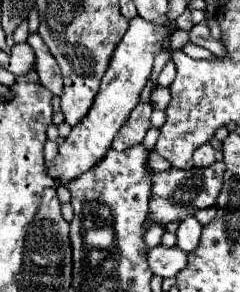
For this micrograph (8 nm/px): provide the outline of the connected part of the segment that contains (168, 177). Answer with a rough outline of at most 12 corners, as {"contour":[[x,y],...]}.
{"contour":[[224,162],[156,172],[154,224],[180,222],[210,208],[222,190]]}

